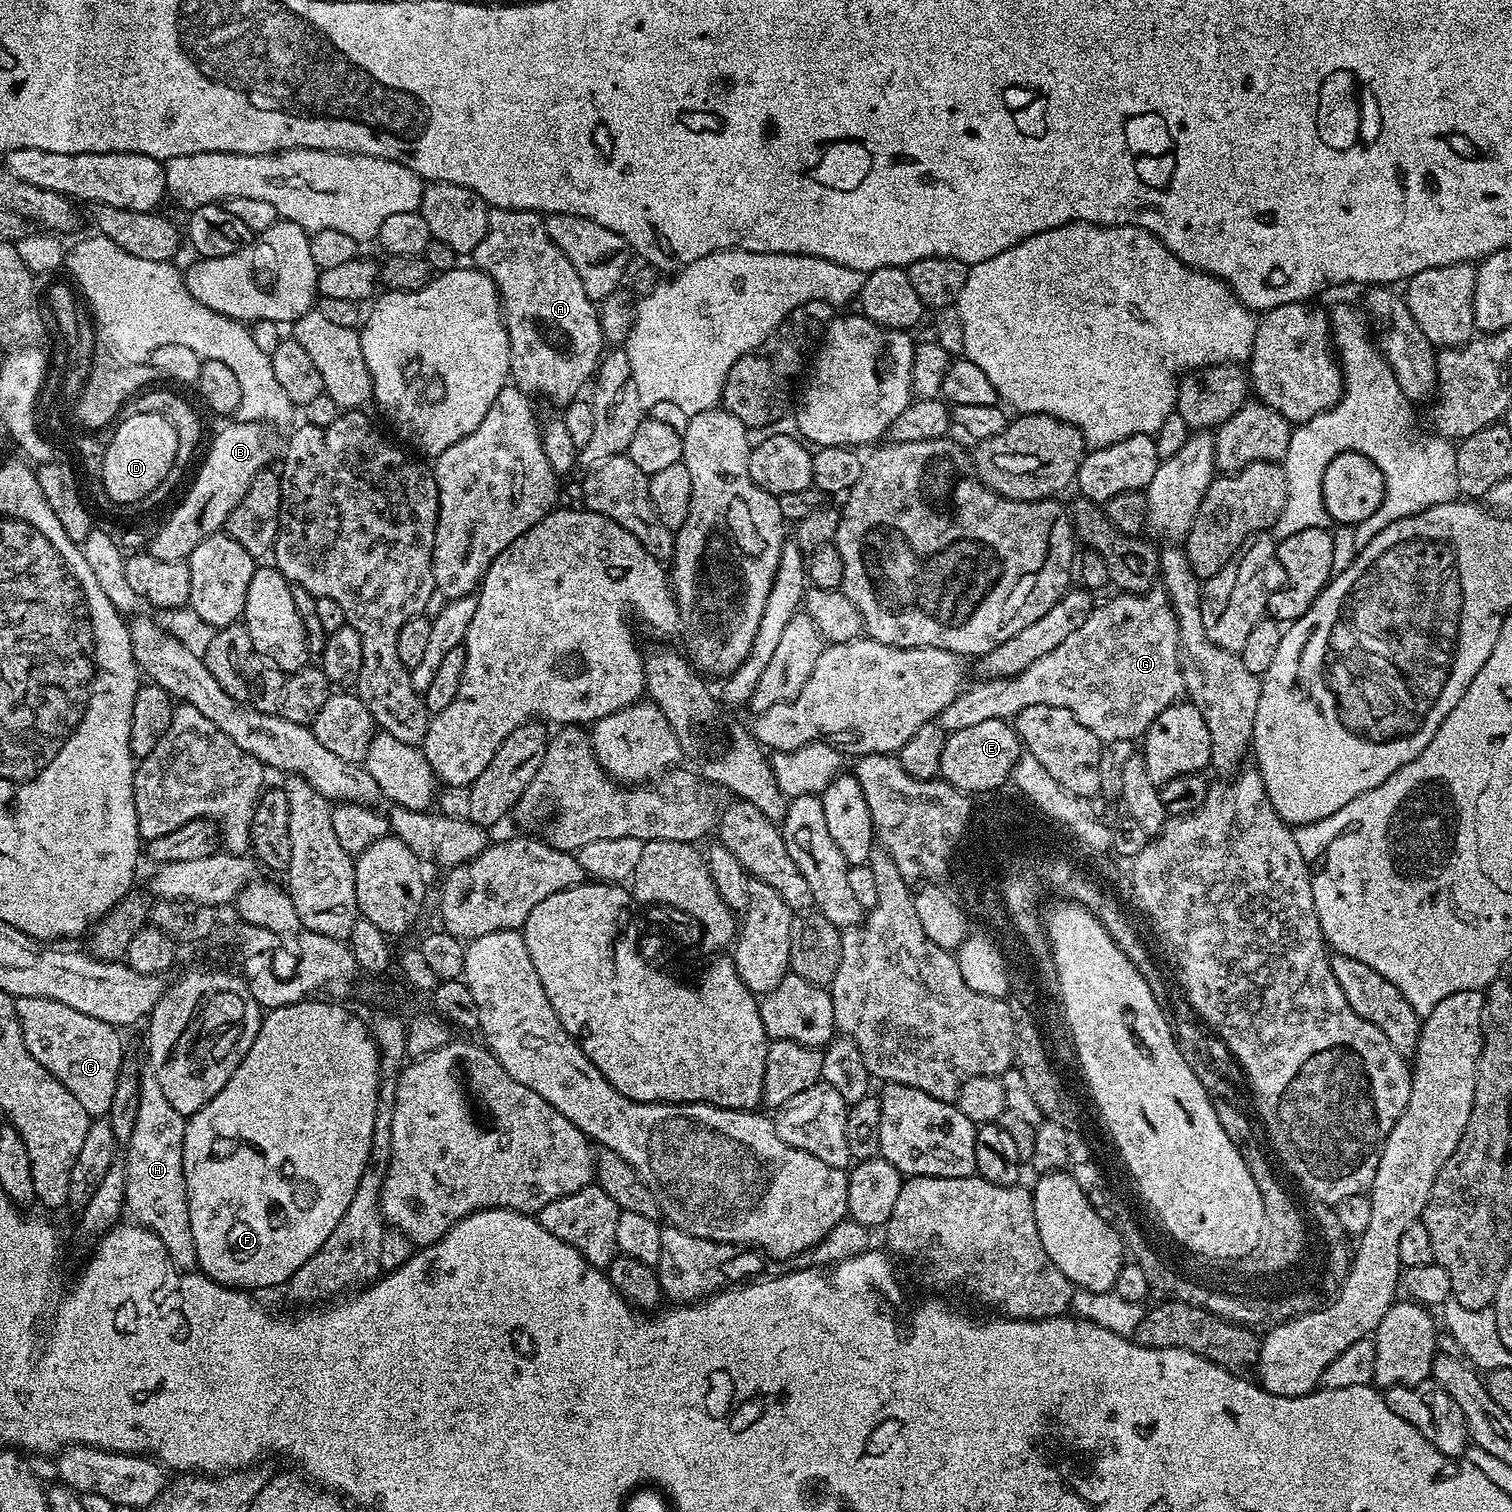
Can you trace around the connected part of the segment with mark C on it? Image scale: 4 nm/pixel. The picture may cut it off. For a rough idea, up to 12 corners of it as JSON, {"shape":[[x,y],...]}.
{"shape":[[50,998],[15,1001],[26,1050],[107,1117],[118,1028]]}

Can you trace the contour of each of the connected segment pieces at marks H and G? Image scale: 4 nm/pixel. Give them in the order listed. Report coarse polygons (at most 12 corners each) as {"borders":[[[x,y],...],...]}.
{"borders":[[[141,1075],[124,1206],[177,1268],[197,1263],[186,1117]],[[1163,587],[1120,592],[1022,674],[965,687],[945,734],[1026,706],[1139,741],[1185,695]]]}

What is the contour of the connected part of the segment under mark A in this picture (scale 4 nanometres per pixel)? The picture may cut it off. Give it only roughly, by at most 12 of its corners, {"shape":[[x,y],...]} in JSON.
{"shape":[[492,208],[500,291],[515,387],[564,406],[606,348],[538,212]]}

